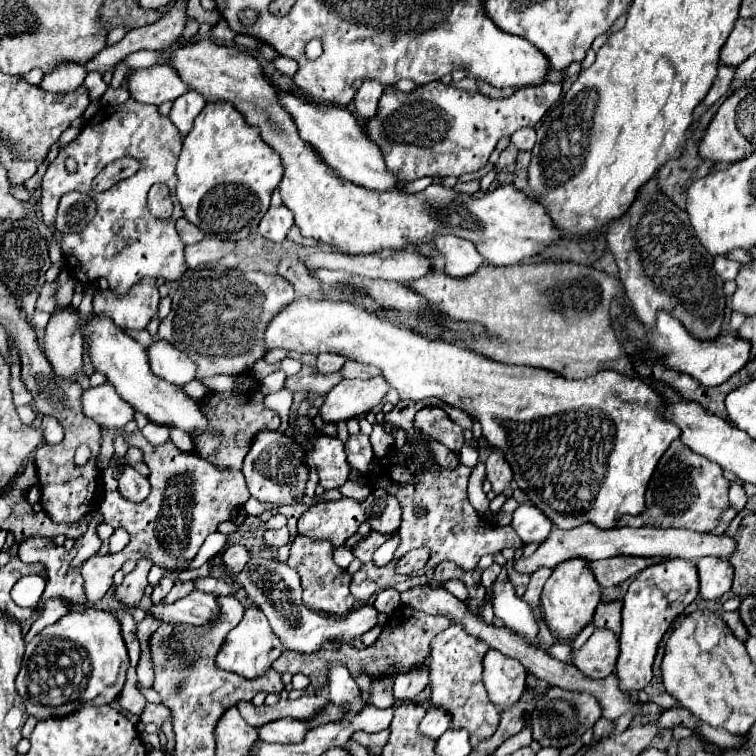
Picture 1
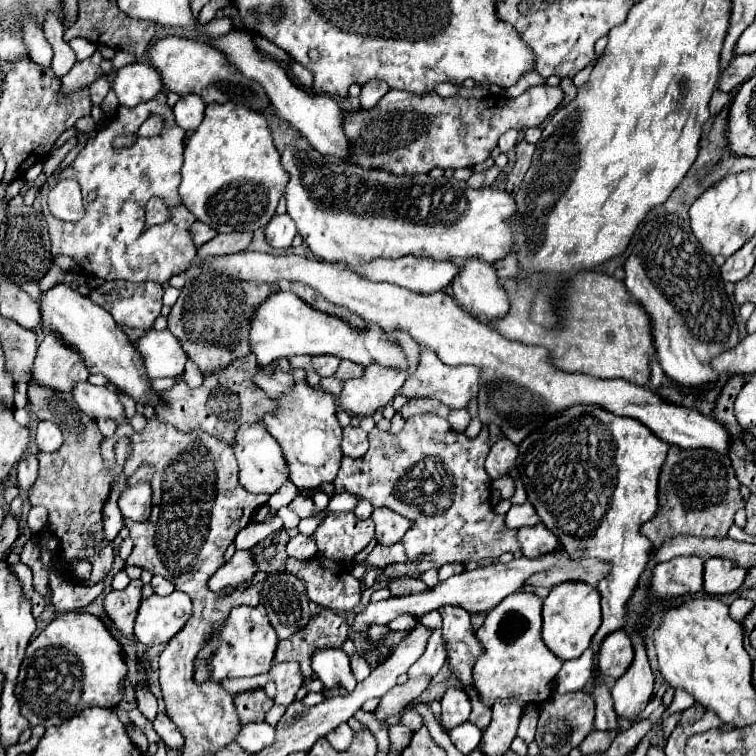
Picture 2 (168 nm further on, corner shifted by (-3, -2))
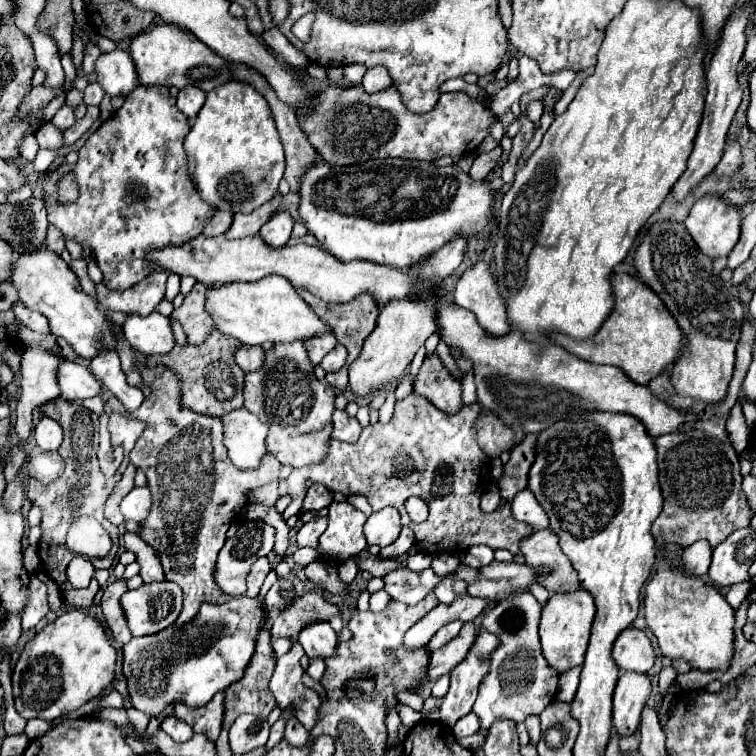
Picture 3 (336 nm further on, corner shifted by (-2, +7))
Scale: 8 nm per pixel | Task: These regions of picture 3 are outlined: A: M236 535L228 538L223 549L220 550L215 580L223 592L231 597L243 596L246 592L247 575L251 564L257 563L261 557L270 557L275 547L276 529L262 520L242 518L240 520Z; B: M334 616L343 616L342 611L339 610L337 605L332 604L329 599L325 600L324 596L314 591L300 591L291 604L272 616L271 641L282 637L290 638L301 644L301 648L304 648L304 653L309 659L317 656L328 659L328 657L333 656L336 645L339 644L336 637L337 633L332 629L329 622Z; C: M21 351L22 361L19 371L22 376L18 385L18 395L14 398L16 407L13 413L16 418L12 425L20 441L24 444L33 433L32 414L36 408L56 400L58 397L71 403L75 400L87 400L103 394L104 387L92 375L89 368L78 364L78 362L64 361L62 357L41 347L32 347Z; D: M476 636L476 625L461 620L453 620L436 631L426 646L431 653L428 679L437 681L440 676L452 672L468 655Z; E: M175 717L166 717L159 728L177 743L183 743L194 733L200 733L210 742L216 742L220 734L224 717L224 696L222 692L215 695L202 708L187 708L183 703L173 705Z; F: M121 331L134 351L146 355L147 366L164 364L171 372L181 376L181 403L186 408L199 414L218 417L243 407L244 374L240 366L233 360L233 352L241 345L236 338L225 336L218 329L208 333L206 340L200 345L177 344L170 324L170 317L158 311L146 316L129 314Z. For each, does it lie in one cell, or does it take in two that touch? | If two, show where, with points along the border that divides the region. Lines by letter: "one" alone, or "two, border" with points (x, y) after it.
A: one
B: two, border (328, 621), (321, 620), (308, 623), (298, 633), (297, 640)
C: two, border (65, 361), (56, 369), (59, 397)
D: two, border (463, 623), (457, 634), (448, 643), (444, 643), (430, 652)
E: two, border (175, 717), (186, 722), (194, 732)
F: two, border (175, 343), (163, 354), (146, 355)

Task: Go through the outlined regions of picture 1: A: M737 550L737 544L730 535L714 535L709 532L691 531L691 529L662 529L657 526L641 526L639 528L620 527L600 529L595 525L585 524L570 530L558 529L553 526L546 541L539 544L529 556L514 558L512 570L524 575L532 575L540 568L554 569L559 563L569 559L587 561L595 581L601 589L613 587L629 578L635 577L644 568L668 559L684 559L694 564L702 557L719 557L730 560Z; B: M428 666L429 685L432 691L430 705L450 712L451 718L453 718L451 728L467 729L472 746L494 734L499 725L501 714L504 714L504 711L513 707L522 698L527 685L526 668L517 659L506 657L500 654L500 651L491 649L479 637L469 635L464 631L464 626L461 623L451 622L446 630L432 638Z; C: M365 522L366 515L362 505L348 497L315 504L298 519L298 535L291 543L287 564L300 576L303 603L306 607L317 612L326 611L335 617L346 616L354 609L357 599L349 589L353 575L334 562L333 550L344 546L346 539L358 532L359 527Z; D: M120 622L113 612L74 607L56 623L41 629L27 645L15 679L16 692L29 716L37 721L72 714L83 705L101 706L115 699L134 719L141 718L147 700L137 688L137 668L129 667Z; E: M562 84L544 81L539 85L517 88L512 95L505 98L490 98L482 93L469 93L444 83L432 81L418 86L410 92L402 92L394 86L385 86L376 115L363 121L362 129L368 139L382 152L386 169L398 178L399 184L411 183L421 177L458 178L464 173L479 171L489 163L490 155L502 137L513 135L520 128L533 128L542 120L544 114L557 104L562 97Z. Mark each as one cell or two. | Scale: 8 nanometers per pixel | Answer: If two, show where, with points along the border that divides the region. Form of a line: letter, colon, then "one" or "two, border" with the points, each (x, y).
A: two, border (664, 559), (662, 557), (618, 554), (587, 562)
B: two, border (490, 648), (482, 660), (482, 681), (487, 697), (500, 714)
C: two, border (298, 534), (314, 539), (326, 539), (333, 549)
D: two, border (129, 667), (126, 670), (126, 679), (117, 698)
E: one

